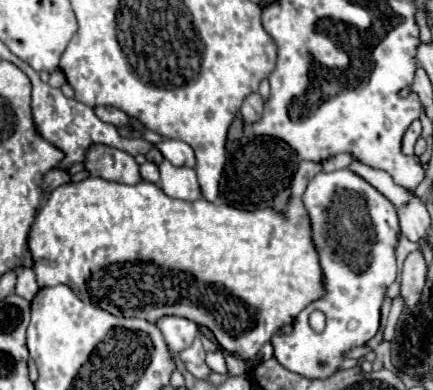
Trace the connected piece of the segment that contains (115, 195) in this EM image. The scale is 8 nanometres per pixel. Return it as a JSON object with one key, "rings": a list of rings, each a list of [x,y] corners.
{"rings":[[[302,161],[298,165],[298,171],[294,175],[292,181],[292,195],[290,201],[286,205],[286,209],[276,211],[276,209],[254,209],[254,211],[242,211],[230,205],[216,205],[210,203],[206,199],[198,199],[198,201],[180,201],[180,199],[172,199],[168,197],[156,183],[148,183],[148,181],[140,181],[136,185],[122,185],[122,183],[114,183],[114,181],[106,181],[106,179],[98,179],[98,177],[88,177],[80,183],[66,183],[60,185],[56,191],[52,191],[52,195],[48,197],[48,201],[42,205],[40,213],[34,219],[34,225],[30,229],[28,235],[28,249],[32,251],[32,259],[34,259],[34,273],[38,279],[40,287],[50,287],[56,283],[68,283],[68,287],[72,287],[72,291],[76,291],[76,295],[84,301],[84,303],[94,303],[100,309],[116,315],[116,317],[138,317],[138,319],[146,319],[150,323],[158,321],[164,315],[176,315],[176,317],[184,317],[194,321],[196,325],[204,325],[208,327],[218,345],[232,353],[238,355],[240,359],[254,359],[256,353],[262,349],[262,345],[266,341],[270,341],[270,337],[282,329],[284,325],[290,325],[296,315],[308,307],[312,301],[318,301],[326,295],[324,291],[324,275],[322,275],[322,267],[318,261],[318,251],[316,245],[312,241],[312,227],[310,227],[310,219],[306,213],[306,207],[302,205],[302,195],[306,191],[306,185],[310,181],[310,177],[314,177],[320,171],[322,164],[320,162]]]}

